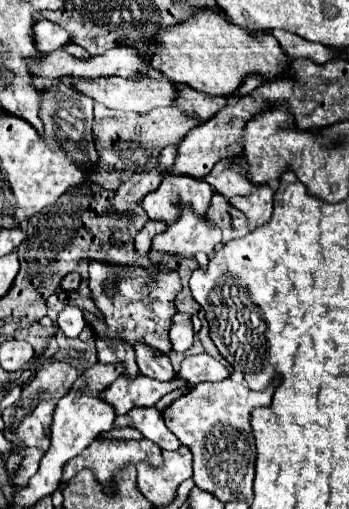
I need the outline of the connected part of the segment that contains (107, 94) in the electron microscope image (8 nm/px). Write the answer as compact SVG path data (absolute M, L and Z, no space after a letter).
M70 76L74 88L78 88L82 94L88 94L90 98L94 98L96 102L104 104L106 108L114 108L114 110L132 110L132 112L148 112L156 106L168 106L174 100L174 86L170 80L160 78L148 78L148 76L140 76L140 78L118 78L118 76L110 76L110 78L92 78L92 80L84 80L84 78L76 78Z

